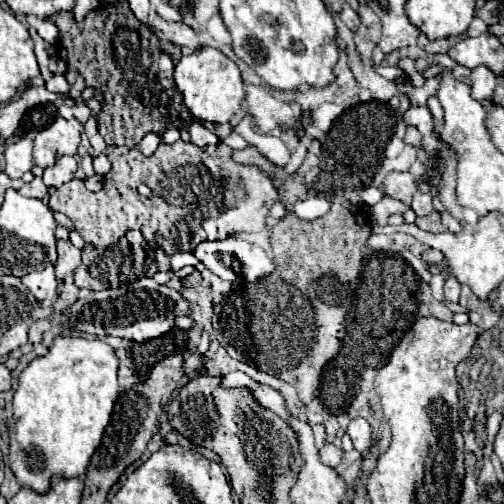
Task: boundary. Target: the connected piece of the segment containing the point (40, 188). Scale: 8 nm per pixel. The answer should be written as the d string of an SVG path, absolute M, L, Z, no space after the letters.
M35 178L33 182L23 184L23 188L19 190L19 194L27 196L27 198L39 198L39 200L43 200L47 196L47 186L43 184L41 178Z

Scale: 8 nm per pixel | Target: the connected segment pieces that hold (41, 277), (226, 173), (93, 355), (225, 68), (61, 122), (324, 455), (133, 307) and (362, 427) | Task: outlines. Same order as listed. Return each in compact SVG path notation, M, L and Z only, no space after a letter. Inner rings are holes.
M49 264L45 270L41 272L31 272L27 276L21 278L23 284L33 292L33 296L41 302L41 300L53 300L57 294L57 280L55 280L55 270Z
M177 140L173 144L159 144L159 148L151 156L143 156L137 148L127 150L121 156L110 154L108 158L113 168L105 174L103 188L97 192L97 196L91 196L83 180L71 180L51 196L49 206L53 212L69 216L83 240L93 244L95 248L111 248L121 240L121 236L125 236L129 228L137 228L147 240L151 258L154 258L157 246L163 248L167 256L175 254L171 252L171 248L177 248L181 252L193 252L193 248L197 248L197 244L205 240L213 242L223 240L231 234L263 230L269 208L277 200L277 190L271 180L257 166L241 166L233 162L231 154L233 150L225 144L199 148L183 140ZM139 186L147 186L151 190L151 196L147 198L143 194L137 194Z
M59 336L55 338L49 354L35 358L19 376L19 388L13 396L13 430L9 444L9 464L17 482L39 494L45 494L51 486L51 478L77 478L83 476L87 464L101 444L103 432L111 420L113 406L119 396L117 384L117 358L111 346L101 340L83 340Z
M201 48L189 56L183 56L175 66L175 82L179 92L183 94L183 104L189 108L189 112L205 122L229 122L245 98L243 80L237 64L215 48Z
M57 116L53 124L37 132L33 146L33 162L39 168L49 168L59 156L75 156L81 142L81 124L77 120L65 120Z
M329 442L319 450L321 462L327 464L327 466L333 466L333 468L339 466L339 462L341 462L341 454L343 454L343 450L337 448L337 446L333 446L333 444L329 444Z
M143 278L137 280L135 284L123 284L117 290L111 288L101 292L81 290L79 298L69 306L65 330L93 336L117 336L133 342L147 342L167 334L175 326L175 318L179 314L189 316L191 310L193 304L185 300L181 292L169 286L159 286L153 278Z
M355 418L349 424L347 434L351 436L351 440L359 452L369 450L369 446L371 446L371 424L365 418Z

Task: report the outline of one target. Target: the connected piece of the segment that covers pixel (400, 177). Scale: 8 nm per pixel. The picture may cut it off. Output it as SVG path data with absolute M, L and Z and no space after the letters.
M389 172L387 178L383 180L383 192L405 204L411 204L415 190L417 190L415 178L409 172Z

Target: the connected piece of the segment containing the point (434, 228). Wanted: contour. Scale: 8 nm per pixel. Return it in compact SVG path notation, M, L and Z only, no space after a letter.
M433 212L431 216L423 216L423 218L417 218L415 222L421 230L427 230L427 232L441 232L441 218L437 212Z

